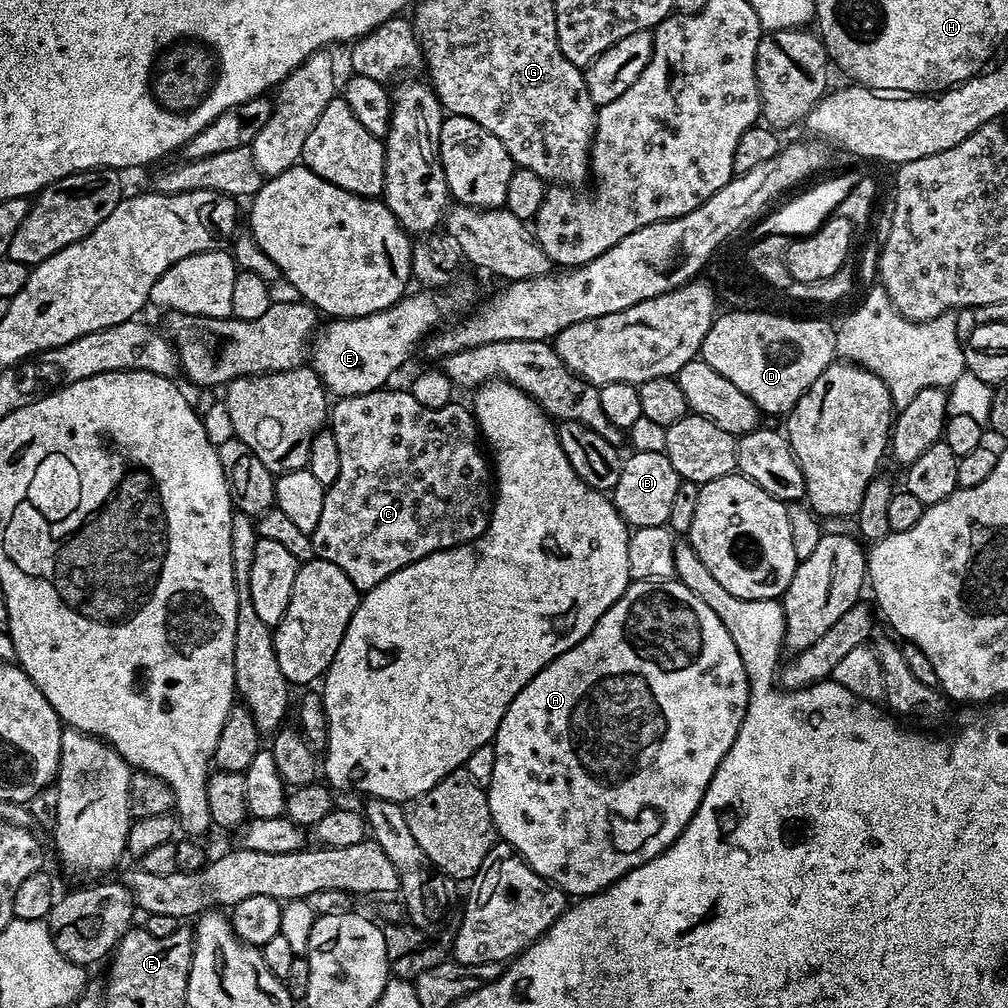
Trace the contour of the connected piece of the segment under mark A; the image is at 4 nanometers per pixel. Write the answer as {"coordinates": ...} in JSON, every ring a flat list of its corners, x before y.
{"coordinates":[[675,578,671,580,632,580,622,594,622,598,618,598,618,602,614,602,614,606,610,606,610,610,606,610,606,614,602,614,602,618,592,627,590,634,586,634,586,638,582,638,582,642,578,642,573,648,566,650,558,658,551,660,508,704,506,714,496,731,496,739,494,741,496,746,494,778,490,778,490,786,486,790,488,801,490,802,490,814,492,815,492,821,496,823,499,839,503,843,509,844,516,851,516,855,521,860,527,862,538,875,546,878,552,884,558,885,563,892,568,893,569,897,593,896,594,893,601,892,603,888,611,886,615,880,623,878,630,870,650,862,655,856,665,852,680,837,682,830,690,822,692,815,698,810,698,806,704,797,704,792,708,788,710,778,716,773,722,758,730,750,730,746,738,734,738,726,742,726,742,718,746,714,747,705,748,679,746,678,746,670,742,666,742,658,738,658,738,650,734,646,734,638,730,638,730,630,726,630,726,626,722,626,722,621,718,618,718,614,714,614,714,610,710,610,710,606,706,606,706,602,702,602,702,598,690,594,690,590,686,590,686,586,682,586,680,581]]}

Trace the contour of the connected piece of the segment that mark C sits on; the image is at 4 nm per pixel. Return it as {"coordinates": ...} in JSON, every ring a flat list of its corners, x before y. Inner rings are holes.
{"coordinates":[[388,391,341,396,331,405,330,430,334,434,334,442,338,442,338,458,342,462,342,468,338,470,336,481,325,491,322,518,318,518,318,526,310,534,313,553,319,559,334,562,334,566,338,566,338,570,342,570,346,578,350,578,361,593,369,592,371,588,378,586,378,582,390,578,392,572,402,570,406,565,418,562,424,556,441,552,447,548,457,548,460,544,468,544,474,538,478,538,486,530,494,503,494,488,490,483,490,464,486,456,486,461,484,461,484,456,480,453,482,440,478,435,476,417,471,411,465,405,463,408,459,402,447,404,438,410,430,410,430,406,422,406,419,402,414,402,411,391]]}

